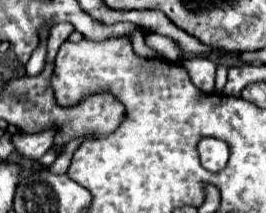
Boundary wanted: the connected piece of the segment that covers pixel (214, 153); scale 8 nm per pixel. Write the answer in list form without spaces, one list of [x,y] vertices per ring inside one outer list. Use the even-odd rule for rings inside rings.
[[[204,137],[198,143],[198,153],[200,153],[202,167],[206,167],[208,171],[214,171],[214,173],[224,169],[226,161],[228,161],[228,145],[222,139]]]

